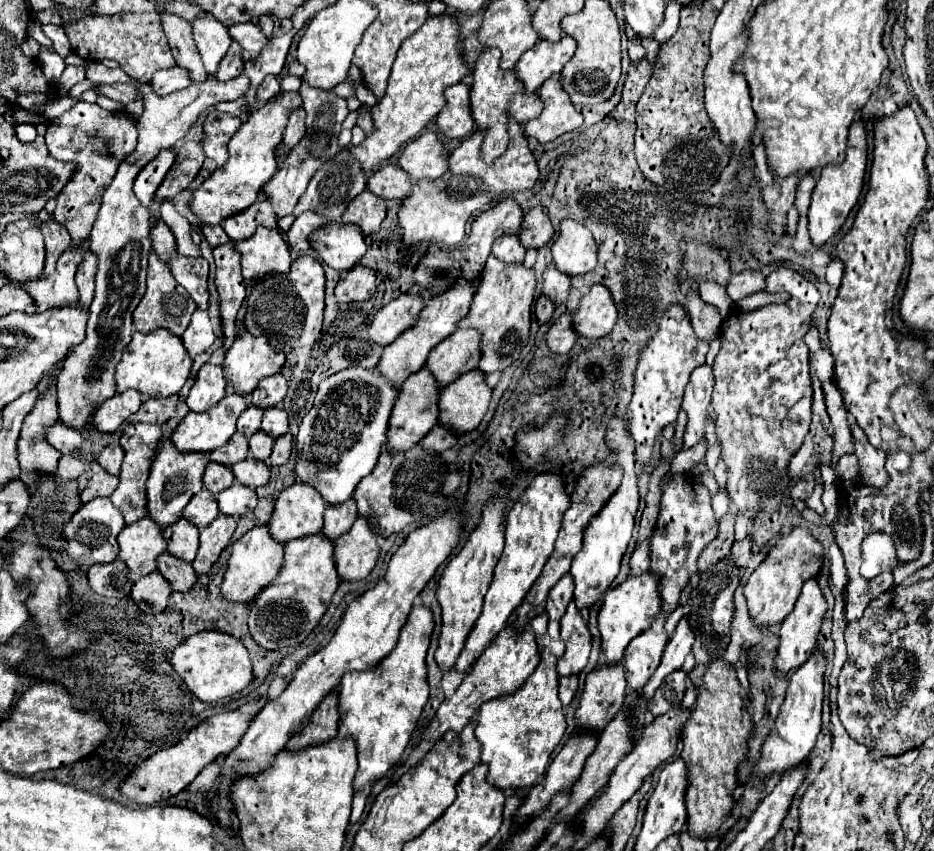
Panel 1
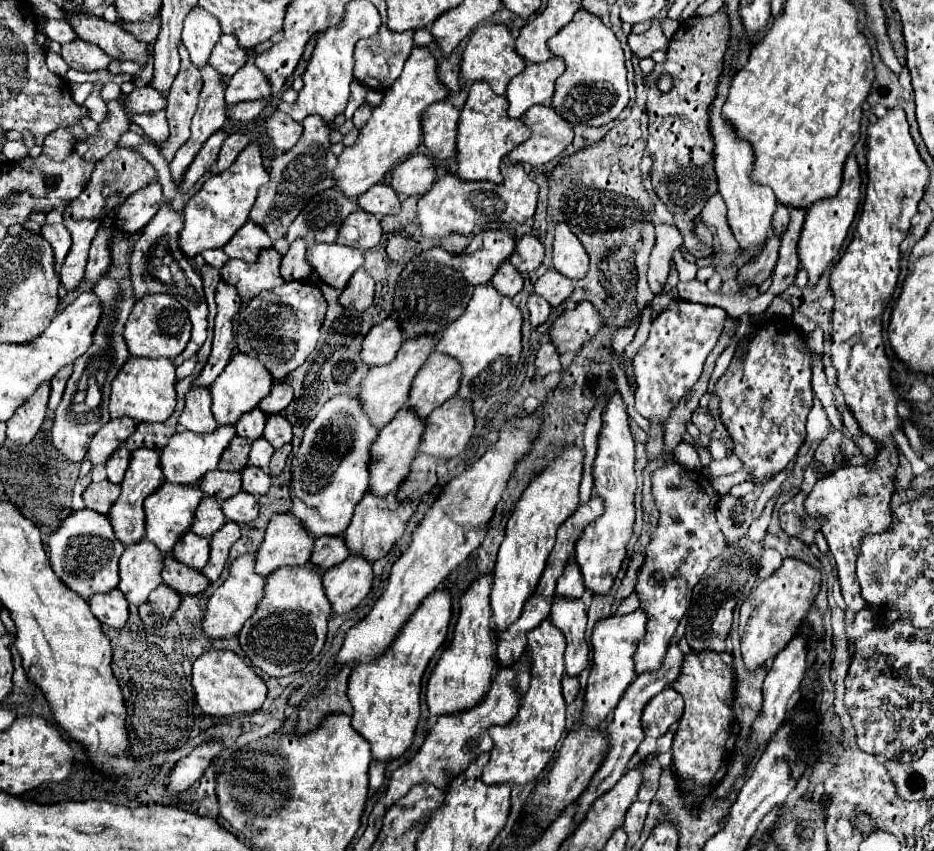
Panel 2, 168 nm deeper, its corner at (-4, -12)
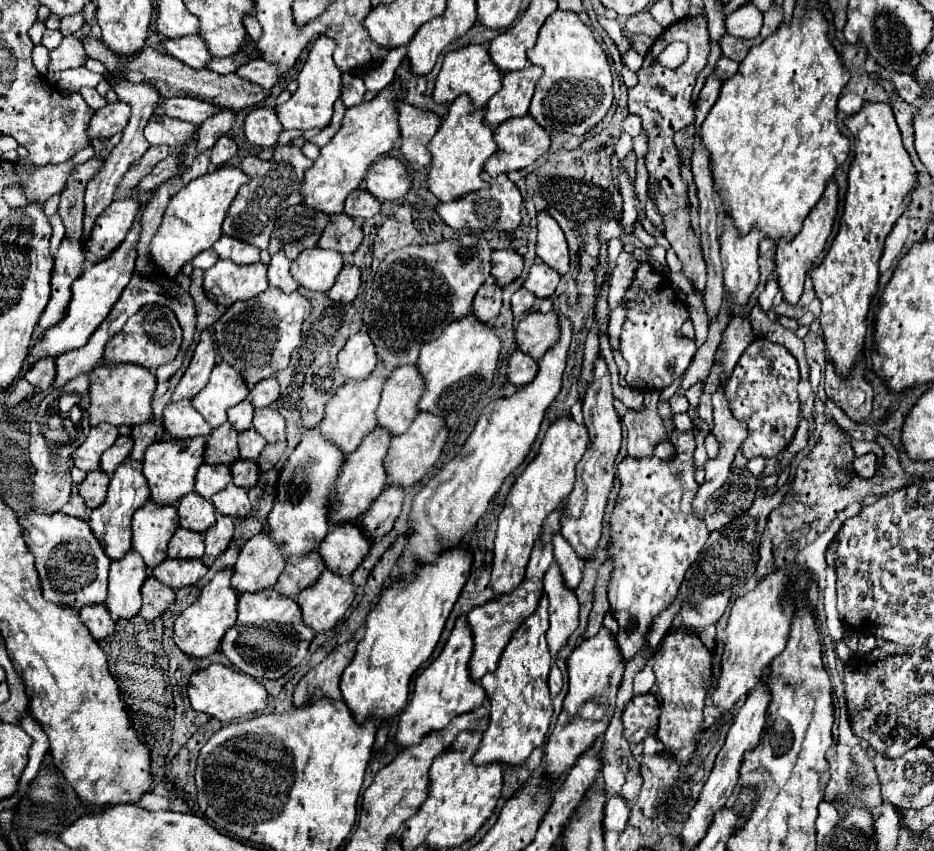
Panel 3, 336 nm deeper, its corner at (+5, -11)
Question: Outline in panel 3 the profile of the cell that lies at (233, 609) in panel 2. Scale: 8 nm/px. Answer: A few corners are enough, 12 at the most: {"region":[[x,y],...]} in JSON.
{"region":[[231,568],[219,570],[175,620],[173,640],[211,656],[235,624]]}

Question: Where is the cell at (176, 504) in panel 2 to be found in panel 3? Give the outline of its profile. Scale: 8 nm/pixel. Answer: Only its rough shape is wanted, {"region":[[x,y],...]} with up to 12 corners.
{"region":[[153,500],[133,514],[133,548],[149,568],[167,558],[173,504]]}

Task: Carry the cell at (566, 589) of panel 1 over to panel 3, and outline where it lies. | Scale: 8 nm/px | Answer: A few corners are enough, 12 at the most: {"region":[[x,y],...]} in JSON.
{"region":[[553,536],[555,562],[561,568],[563,582],[575,590],[581,580],[581,560],[575,550]]}

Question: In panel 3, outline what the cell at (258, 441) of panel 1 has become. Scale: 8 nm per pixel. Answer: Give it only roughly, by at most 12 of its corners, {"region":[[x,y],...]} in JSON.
{"region":[[253,428],[239,434],[243,460],[257,460],[265,440]]}

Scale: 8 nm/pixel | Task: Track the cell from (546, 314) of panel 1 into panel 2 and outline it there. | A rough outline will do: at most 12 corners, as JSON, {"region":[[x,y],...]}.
{"region":[[536,293],[528,297],[532,327],[550,317],[550,305]]}

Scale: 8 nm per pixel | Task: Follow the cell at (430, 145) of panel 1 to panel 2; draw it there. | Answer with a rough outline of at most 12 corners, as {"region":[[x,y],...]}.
{"region":[[410,155],[390,175],[400,197],[424,195],[436,177],[426,155]]}

